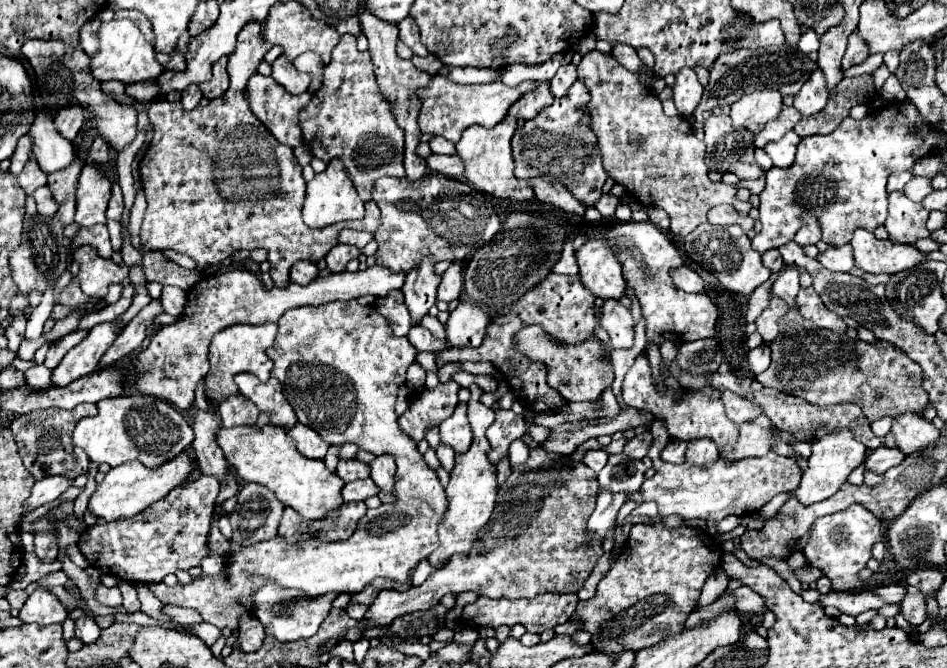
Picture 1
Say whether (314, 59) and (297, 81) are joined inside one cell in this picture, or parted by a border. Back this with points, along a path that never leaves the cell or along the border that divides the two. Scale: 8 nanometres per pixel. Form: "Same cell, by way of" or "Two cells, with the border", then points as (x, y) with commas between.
Two cells, with the border (293, 62), (293, 66), (299, 72), (304, 72), (311, 75), (311, 83)

